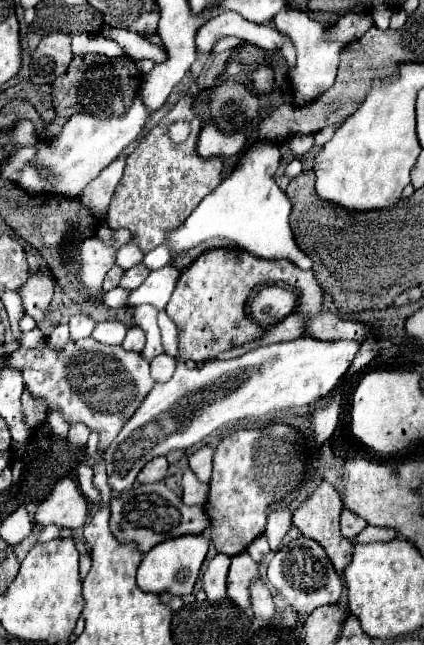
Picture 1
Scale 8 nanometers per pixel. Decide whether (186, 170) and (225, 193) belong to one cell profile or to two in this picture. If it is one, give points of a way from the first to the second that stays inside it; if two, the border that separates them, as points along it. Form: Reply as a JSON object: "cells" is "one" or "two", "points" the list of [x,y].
{"cells":"two","points":[[165,243],[166,234],[182,226],[183,221],[188,219],[188,216],[198,207],[198,204],[222,183],[225,175]]}

